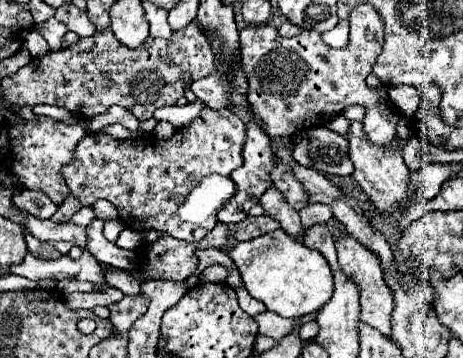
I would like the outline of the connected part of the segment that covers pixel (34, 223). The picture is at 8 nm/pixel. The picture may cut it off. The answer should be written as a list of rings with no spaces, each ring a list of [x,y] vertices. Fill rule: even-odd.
[[[27,215],[27,229],[41,241],[53,245],[61,255],[67,255],[73,245],[85,247],[87,245],[87,231],[75,223],[53,223],[51,219],[41,221],[33,215]]]

